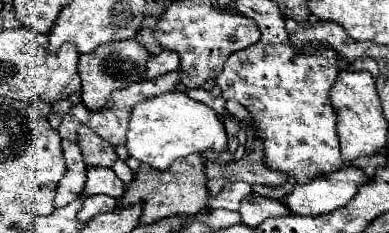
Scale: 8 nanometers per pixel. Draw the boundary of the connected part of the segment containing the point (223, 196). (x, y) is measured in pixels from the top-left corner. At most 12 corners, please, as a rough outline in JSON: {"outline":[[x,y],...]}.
{"outline":[[227,182],[209,198],[211,208],[239,210],[253,188],[247,182]]}

